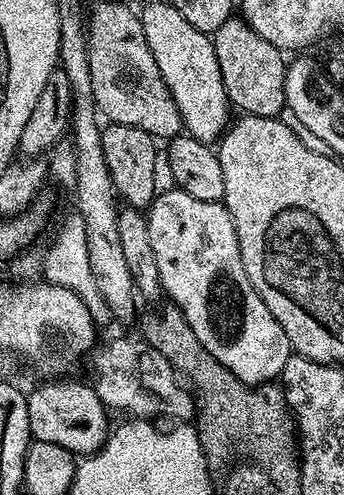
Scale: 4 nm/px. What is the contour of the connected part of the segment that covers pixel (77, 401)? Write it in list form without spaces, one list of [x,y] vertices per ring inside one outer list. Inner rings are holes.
[[[44,381],[41,387],[27,392],[30,433],[35,441],[50,441],[77,457],[95,455],[110,434],[109,408],[98,397],[95,386],[68,381]],[[88,386],[88,387],[87,387]]]

